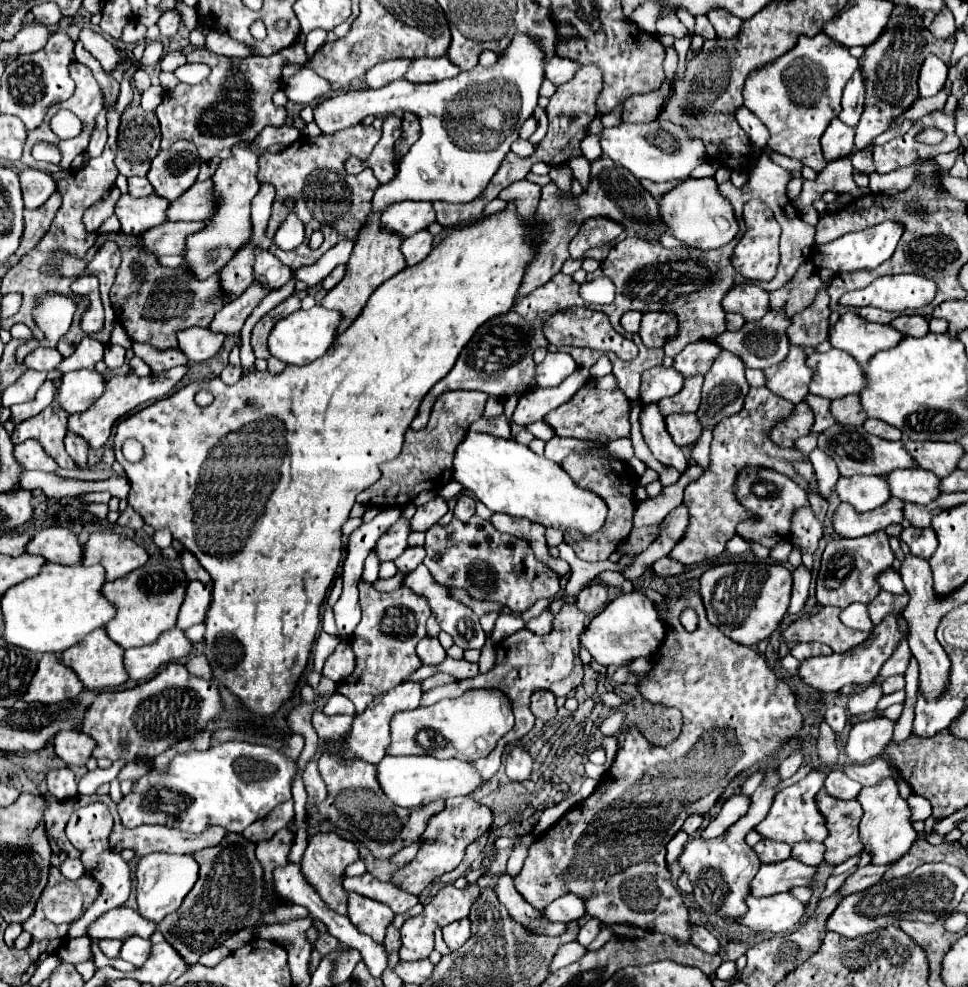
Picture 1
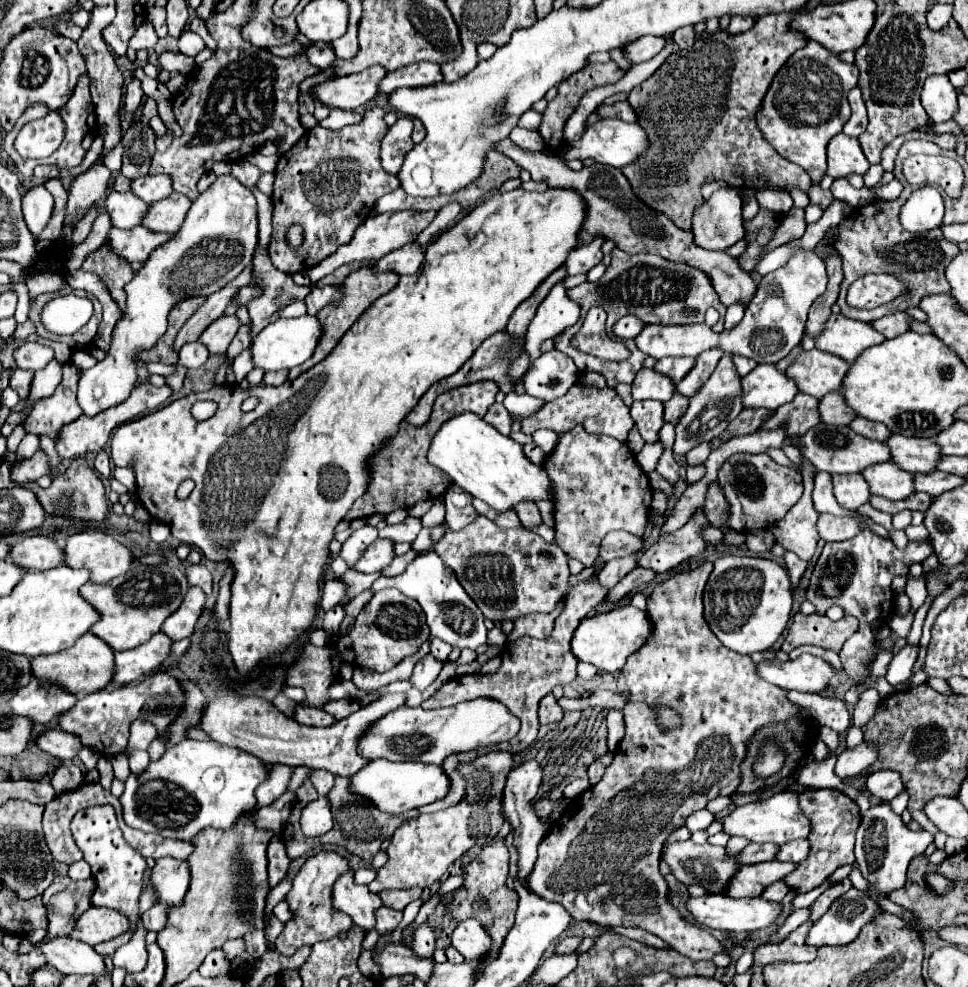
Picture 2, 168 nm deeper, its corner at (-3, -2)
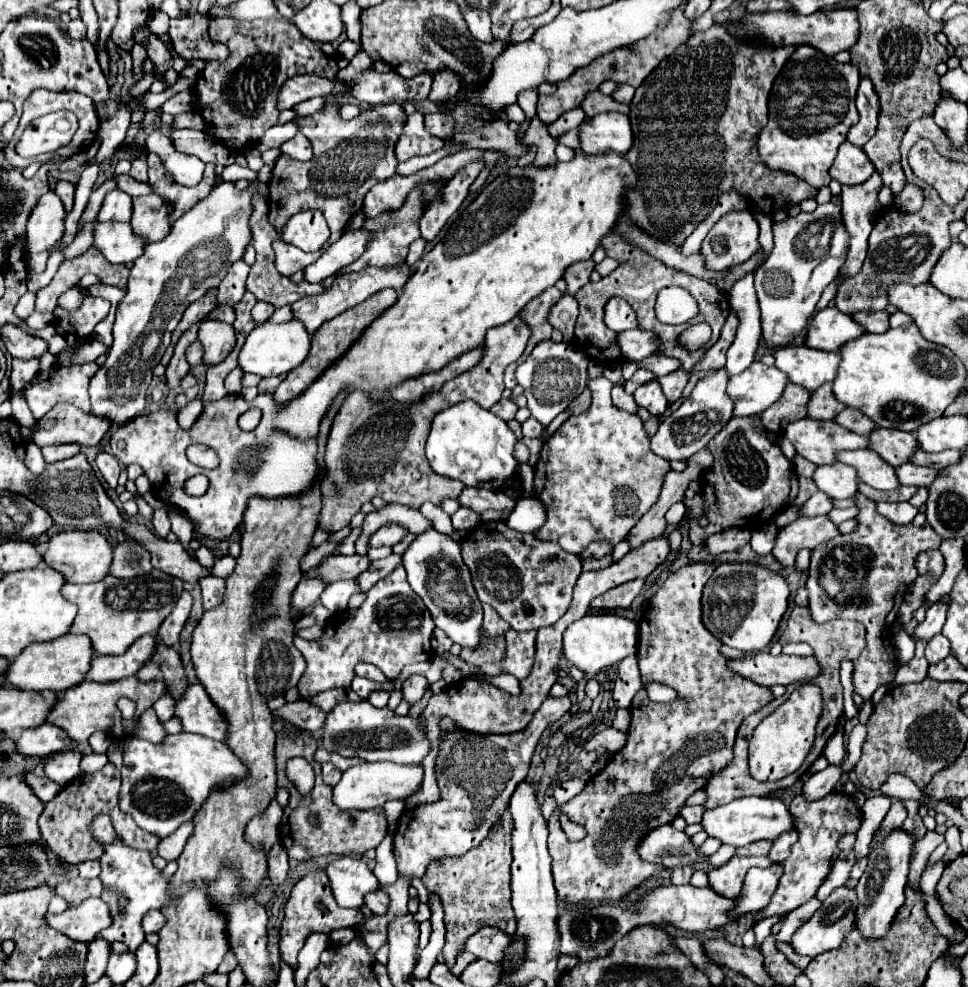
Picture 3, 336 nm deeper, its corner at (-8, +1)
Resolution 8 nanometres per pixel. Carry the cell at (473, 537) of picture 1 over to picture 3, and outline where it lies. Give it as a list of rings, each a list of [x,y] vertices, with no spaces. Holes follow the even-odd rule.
[[[482,521],[460,541],[460,547],[478,599],[492,605],[512,629],[528,631],[554,625],[570,607],[572,589],[582,567],[580,559],[566,553],[558,543],[518,533],[504,521]]]

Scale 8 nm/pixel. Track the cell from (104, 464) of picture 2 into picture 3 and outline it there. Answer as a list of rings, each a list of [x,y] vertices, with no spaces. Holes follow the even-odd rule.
[[[100,451],[98,457],[96,457],[96,465],[98,465],[100,473],[104,475],[104,479],[108,481],[108,485],[116,487],[116,481],[118,481],[118,475],[120,475],[120,465],[118,465],[116,457],[108,451]]]

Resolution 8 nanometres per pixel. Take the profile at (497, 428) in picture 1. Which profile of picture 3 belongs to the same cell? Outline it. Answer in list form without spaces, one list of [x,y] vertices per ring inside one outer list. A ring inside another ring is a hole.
[[[500,399],[500,401],[498,401],[490,411],[492,411],[494,415],[498,415],[500,419],[510,421],[510,419],[514,419],[518,407],[516,407],[516,403],[514,403],[512,399]]]

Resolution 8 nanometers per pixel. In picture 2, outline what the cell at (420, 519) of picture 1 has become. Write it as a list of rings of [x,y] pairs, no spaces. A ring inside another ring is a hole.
[[[407,516],[401,524],[385,526],[383,530],[379,530],[379,538],[389,540],[389,542],[393,542],[393,544],[413,542],[413,540],[417,538],[419,530],[421,530],[421,520],[419,520],[419,518],[413,518],[413,516]]]

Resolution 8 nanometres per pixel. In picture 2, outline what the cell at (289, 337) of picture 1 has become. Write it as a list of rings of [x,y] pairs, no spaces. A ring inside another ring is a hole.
[[[305,314],[299,318],[291,318],[291,320],[279,318],[279,320],[267,324],[255,336],[253,348],[251,348],[251,360],[253,360],[255,368],[261,368],[263,372],[283,370],[283,368],[291,370],[313,356],[313,350],[315,350],[319,338],[321,338],[321,322],[315,316]]]

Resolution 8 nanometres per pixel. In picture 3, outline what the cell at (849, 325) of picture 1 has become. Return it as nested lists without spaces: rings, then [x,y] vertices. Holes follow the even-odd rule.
[[[826,307],[812,317],[806,345],[822,351],[838,351],[846,341],[854,341],[864,333],[864,327],[850,315],[840,313],[836,307]]]

